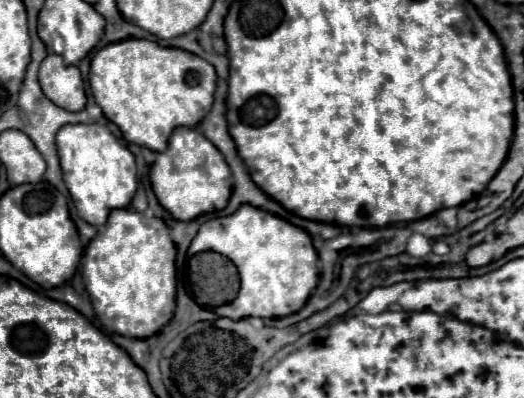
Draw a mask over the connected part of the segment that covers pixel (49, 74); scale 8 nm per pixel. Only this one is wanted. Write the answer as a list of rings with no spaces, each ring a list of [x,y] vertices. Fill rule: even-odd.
[[[49,53],[43,59],[39,67],[39,83],[43,93],[61,109],[81,111],[87,103],[79,69],[67,65],[57,53]]]

